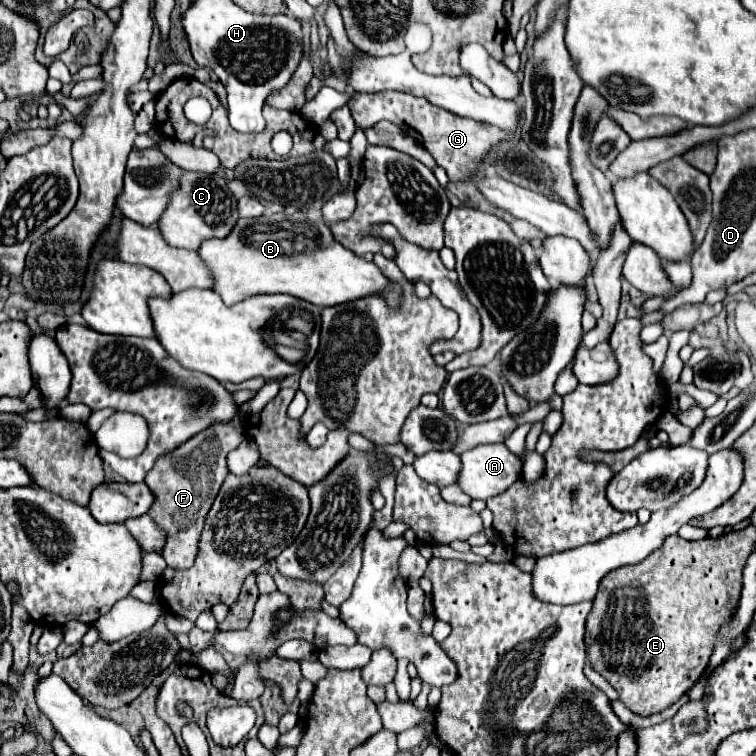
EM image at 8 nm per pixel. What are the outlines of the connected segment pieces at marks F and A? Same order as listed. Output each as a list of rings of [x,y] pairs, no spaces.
[[[240,414],[236,420],[230,420],[226,424],[218,422],[210,426],[208,430],[196,434],[176,450],[164,454],[156,460],[154,468],[146,474],[146,484],[156,496],[154,506],[150,508],[150,516],[154,522],[166,530],[168,540],[162,550],[162,556],[172,570],[186,570],[194,564],[200,544],[200,534],[204,526],[204,518],[208,510],[212,508],[212,502],[228,476],[226,468],[226,454],[240,446],[240,442],[246,438],[246,418]]]
[[[482,444],[462,452],[460,458],[462,472],[458,476],[458,486],[472,498],[488,500],[496,494],[502,494],[502,490],[508,490],[522,476],[522,460],[516,454],[512,454],[504,444]]]

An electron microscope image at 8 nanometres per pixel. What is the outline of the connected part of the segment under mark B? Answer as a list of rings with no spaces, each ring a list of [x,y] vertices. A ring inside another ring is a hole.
[[[284,214],[240,218],[230,236],[222,240],[206,240],[200,246],[198,254],[210,266],[216,280],[214,290],[222,296],[226,306],[232,306],[256,294],[290,294],[320,308],[380,294],[384,296],[388,308],[394,310],[400,306],[400,286],[392,284],[378,270],[378,266],[374,266],[374,262],[352,254],[352,250],[336,242],[324,224],[306,236],[300,236],[300,252],[294,252],[294,240],[298,236],[300,222],[288,220]],[[334,254],[336,258],[330,258]]]

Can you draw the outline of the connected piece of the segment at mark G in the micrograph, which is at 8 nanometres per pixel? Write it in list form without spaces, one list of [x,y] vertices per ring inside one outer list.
[[[386,90],[386,92],[378,92],[378,94],[356,94],[354,100],[350,100],[348,108],[352,112],[356,126],[360,126],[360,128],[374,126],[380,120],[390,120],[400,126],[402,124],[410,126],[412,132],[416,132],[418,142],[424,144],[424,148],[434,156],[436,164],[446,170],[446,174],[452,182],[464,182],[470,176],[474,176],[478,172],[478,166],[482,164],[484,156],[490,152],[490,148],[512,136],[510,132],[504,132],[486,122],[462,118],[448,110],[432,106],[426,98],[416,98],[416,96],[404,94],[404,92],[394,92],[394,90]]]

